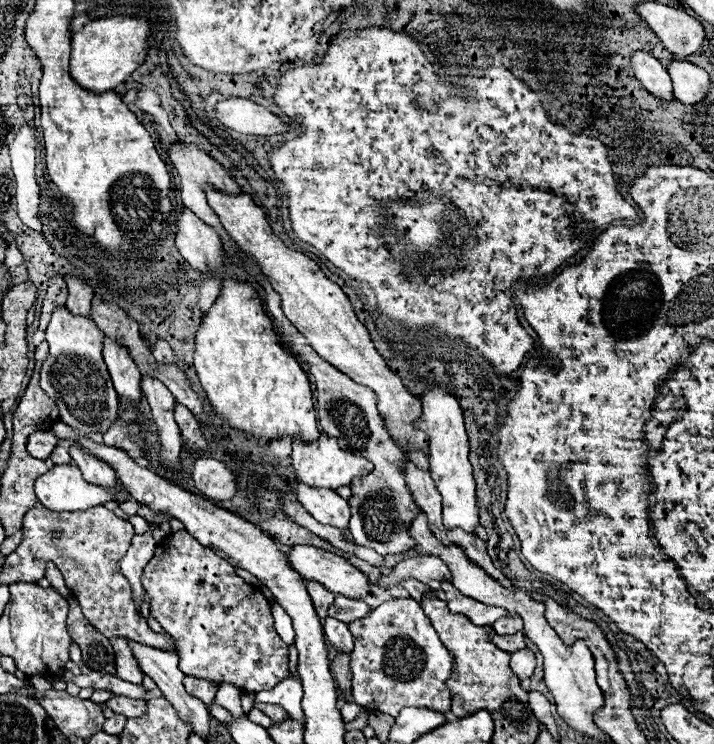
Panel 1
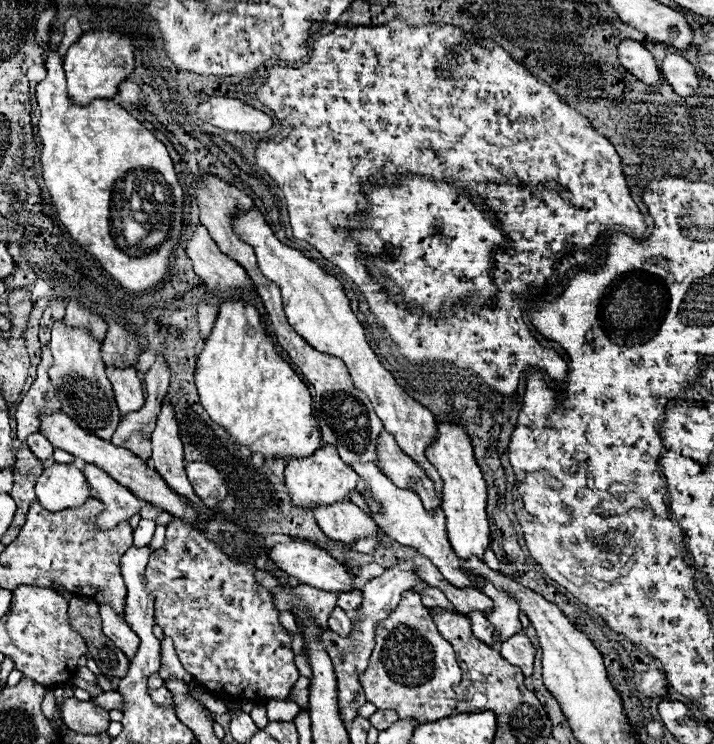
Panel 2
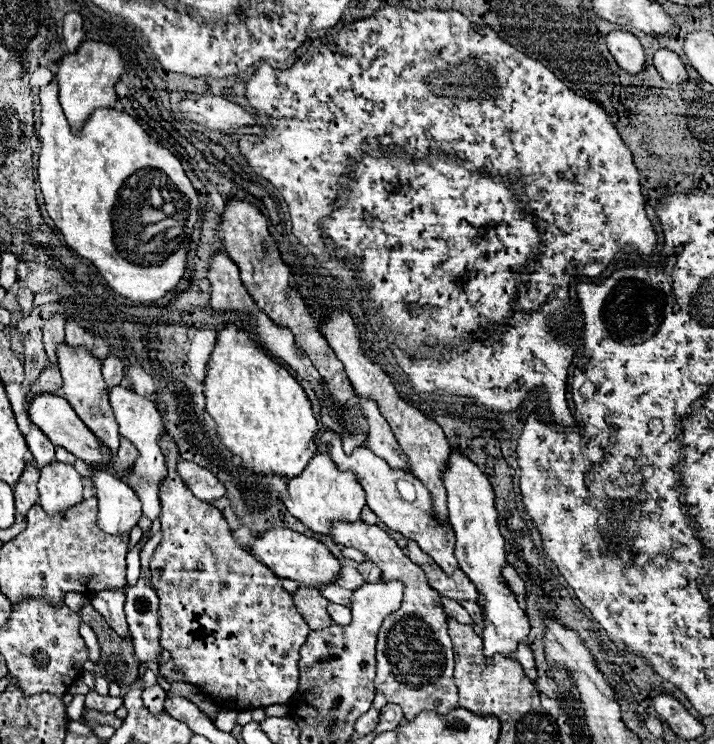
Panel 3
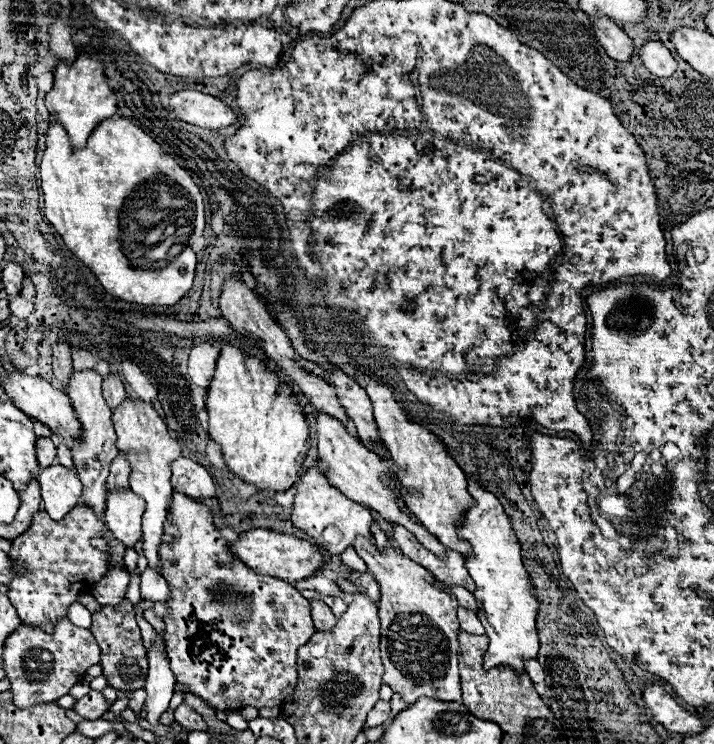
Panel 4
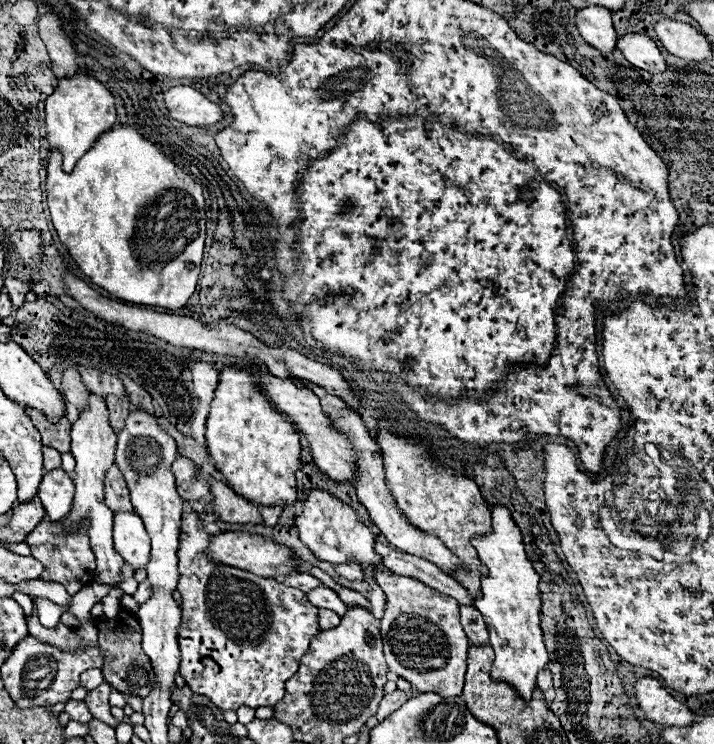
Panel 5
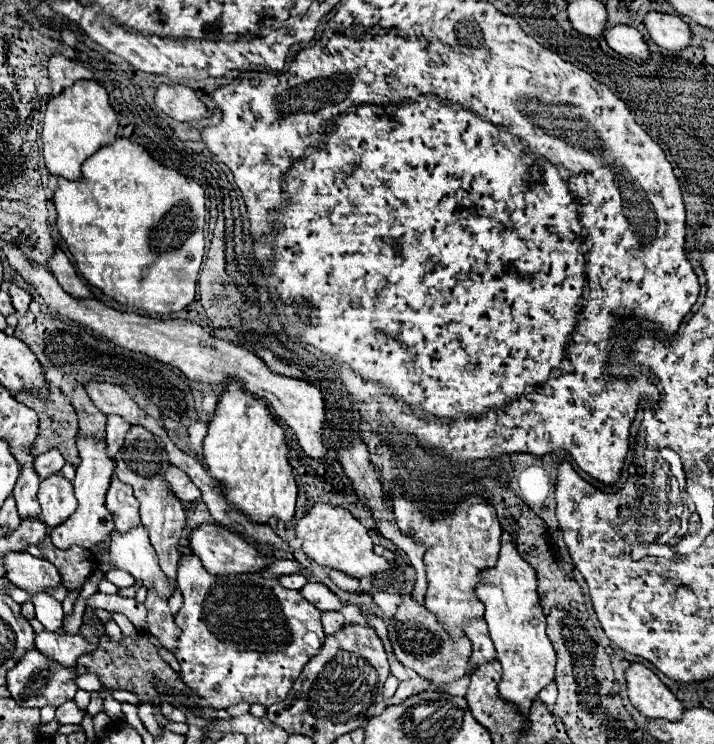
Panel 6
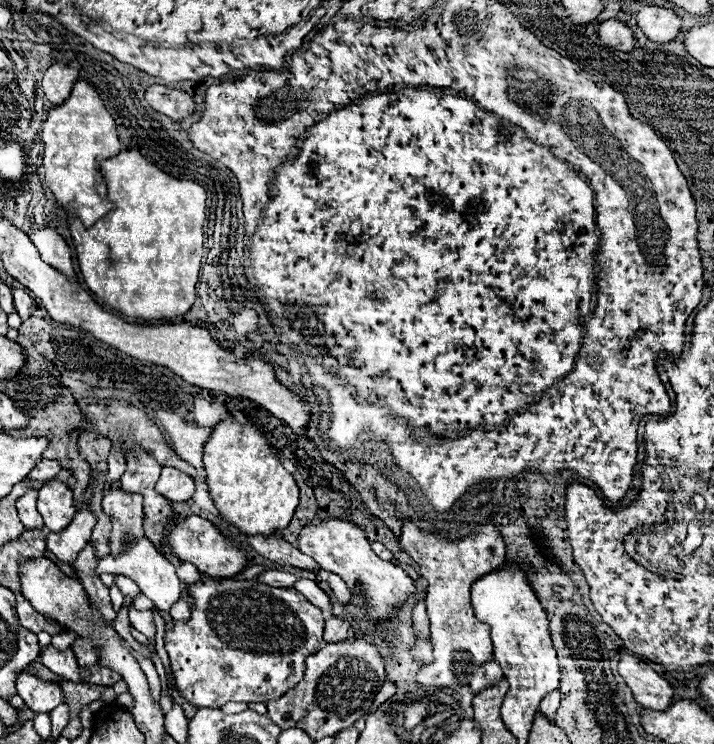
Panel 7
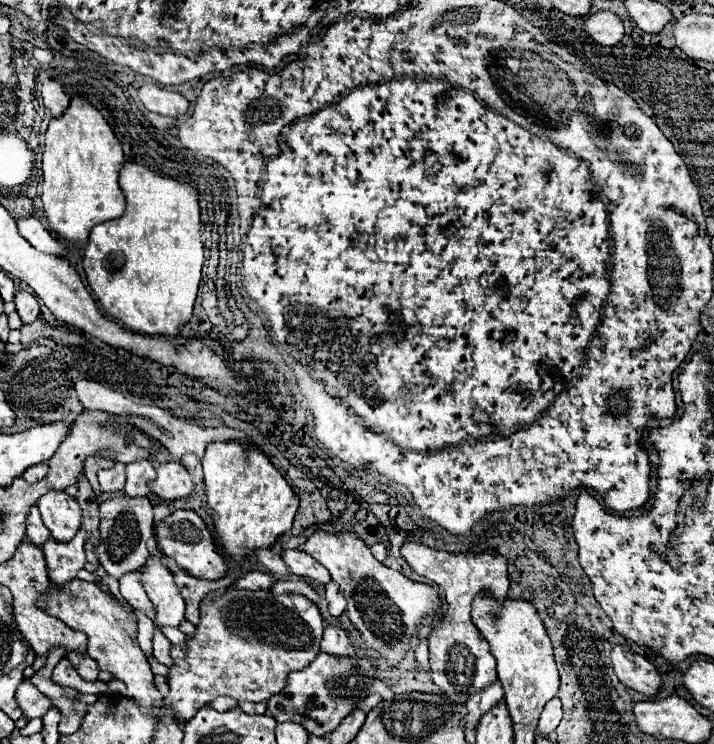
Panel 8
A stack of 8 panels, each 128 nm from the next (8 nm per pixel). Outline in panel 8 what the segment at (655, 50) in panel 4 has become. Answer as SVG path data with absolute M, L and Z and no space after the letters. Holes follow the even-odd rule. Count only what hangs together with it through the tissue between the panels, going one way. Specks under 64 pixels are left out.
M600 10L600 12L592 14L584 22L584 30L586 30L586 34L594 42L598 42L602 46L614 46L624 36L624 24L622 24L622 20L616 14L606 12L606 10Z

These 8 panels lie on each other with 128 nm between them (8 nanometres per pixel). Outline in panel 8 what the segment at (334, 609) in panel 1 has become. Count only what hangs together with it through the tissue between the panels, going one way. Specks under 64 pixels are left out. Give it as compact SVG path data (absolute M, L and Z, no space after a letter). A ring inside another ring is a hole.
M248 572L244 578L236 580L230 590L268 590L268 586L272 586L272 582L276 582L274 576L264 574L264 572Z

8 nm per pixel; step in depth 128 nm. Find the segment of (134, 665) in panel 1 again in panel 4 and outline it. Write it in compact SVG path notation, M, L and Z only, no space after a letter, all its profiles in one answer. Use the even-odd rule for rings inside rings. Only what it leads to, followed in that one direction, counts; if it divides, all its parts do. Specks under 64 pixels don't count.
M110 562L108 572L104 574L102 580L98 580L98 582L92 586L90 594L92 594L102 606L116 606L116 604L120 604L120 602L124 600L124 592L126 592L126 588L128 588L128 584L130 584L128 572L126 572L122 566L118 566L116 562Z

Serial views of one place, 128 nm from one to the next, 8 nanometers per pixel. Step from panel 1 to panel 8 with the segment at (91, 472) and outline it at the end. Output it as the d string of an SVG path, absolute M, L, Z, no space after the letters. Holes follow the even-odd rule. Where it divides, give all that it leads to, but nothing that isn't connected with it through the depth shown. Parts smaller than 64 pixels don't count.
M162 554L148 558L148 562L142 568L142 582L156 610L154 624L158 628L178 628L184 622L184 598L174 586L172 572L166 568L160 556Z

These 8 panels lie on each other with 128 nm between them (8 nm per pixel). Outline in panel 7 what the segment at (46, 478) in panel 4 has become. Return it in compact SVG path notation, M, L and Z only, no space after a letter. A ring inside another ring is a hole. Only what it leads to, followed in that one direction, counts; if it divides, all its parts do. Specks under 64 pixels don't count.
M58 478L50 480L38 492L38 512L44 518L44 526L50 532L62 532L70 526L76 508L72 490Z

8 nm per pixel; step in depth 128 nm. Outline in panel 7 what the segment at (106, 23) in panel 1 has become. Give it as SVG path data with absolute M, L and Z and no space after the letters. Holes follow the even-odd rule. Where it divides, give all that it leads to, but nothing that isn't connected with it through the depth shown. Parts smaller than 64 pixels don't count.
M76 82L70 92L70 98L62 106L54 106L48 112L48 118L42 124L42 140L44 140L44 162L42 164L46 168L44 180L56 198L56 206L64 214L72 214L86 228L90 228L96 220L100 220L102 216L106 216L108 212L112 212L116 208L114 202L108 200L108 188L106 188L106 180L104 180L102 172L100 172L100 164L104 160L116 156L120 152L122 144L118 140L116 124L114 124L112 116L108 114L108 110L100 102L100 96L86 82Z

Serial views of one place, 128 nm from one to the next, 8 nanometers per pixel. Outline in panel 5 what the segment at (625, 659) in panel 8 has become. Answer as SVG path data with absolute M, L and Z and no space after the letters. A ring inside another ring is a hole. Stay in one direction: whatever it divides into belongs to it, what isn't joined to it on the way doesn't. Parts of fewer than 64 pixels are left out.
M638 678L634 684L634 696L646 718L656 724L690 726L694 722L694 712L674 700L656 678Z

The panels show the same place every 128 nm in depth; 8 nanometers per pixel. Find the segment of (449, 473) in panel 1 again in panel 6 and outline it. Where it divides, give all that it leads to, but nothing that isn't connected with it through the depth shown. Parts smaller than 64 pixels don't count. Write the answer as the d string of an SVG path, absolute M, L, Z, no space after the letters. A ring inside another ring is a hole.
M502 534L498 562L494 568L480 574L480 582L476 584L474 592L478 600L486 604L484 620L496 646L498 662L502 664L502 682L498 684L500 698L514 704L526 722L538 692L556 680L556 652L546 636L546 616L540 608L536 592L536 572L518 556L510 534Z

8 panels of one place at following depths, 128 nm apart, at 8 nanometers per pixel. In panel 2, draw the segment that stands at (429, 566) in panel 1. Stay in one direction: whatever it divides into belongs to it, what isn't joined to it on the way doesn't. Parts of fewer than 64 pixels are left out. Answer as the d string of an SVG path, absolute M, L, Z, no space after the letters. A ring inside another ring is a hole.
M396 564L392 568L386 568L382 576L366 582L366 586L362 588L364 600L360 604L360 608L356 610L356 618L352 620L352 630L348 636L338 636L332 630L322 630L318 634L318 640L324 644L324 650L328 652L328 656L334 662L334 674L338 678L338 704L340 704L340 718L344 724L350 724L356 716L358 716L358 708L362 704L366 704L366 696L364 696L364 688L360 684L360 676L366 672L368 668L368 660L370 654L374 650L374 626L388 618L390 612L398 606L402 594L410 588L416 588L420 582L416 570L406 570L404 566Z

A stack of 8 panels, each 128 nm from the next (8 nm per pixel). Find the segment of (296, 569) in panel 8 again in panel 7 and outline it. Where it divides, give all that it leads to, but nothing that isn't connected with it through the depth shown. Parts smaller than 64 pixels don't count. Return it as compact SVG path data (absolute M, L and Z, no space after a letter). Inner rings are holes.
M250 536L248 542L252 544L252 548L262 554L264 558L280 564L280 566L294 566L294 568L302 568L302 570L318 570L320 566L308 558L306 554L302 554L298 548L294 548L290 542L280 540L276 536Z

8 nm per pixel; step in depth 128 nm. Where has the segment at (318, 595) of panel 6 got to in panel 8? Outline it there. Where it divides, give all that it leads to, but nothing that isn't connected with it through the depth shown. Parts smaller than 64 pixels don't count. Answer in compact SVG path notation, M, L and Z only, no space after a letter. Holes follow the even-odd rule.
M278 580L270 586L272 594L302 594L306 598L310 598L312 602L318 602L318 594L310 588L308 582L302 580Z

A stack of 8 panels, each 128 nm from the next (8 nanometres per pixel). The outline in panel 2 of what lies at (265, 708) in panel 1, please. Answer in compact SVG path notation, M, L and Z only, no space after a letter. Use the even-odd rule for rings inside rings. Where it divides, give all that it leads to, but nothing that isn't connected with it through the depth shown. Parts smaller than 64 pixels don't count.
M270 700L266 702L266 710L268 710L268 718L272 722L292 722L298 712L300 712L300 706L296 702L284 702L284 700Z

